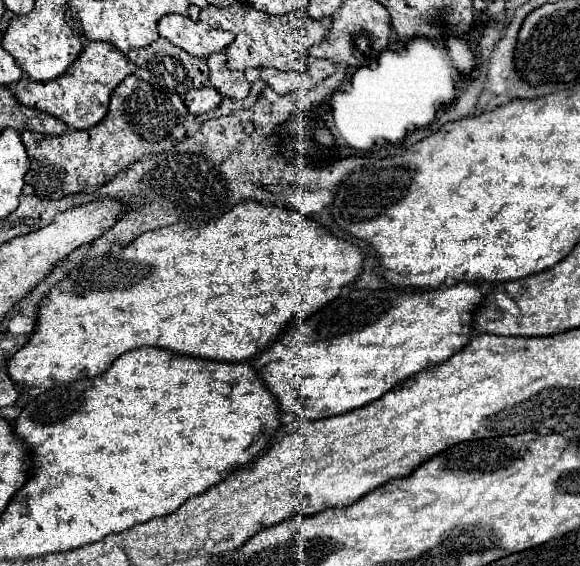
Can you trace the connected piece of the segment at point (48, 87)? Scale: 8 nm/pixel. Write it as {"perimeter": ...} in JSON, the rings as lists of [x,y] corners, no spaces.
{"perimeter":[[[92,41],[78,55],[74,65],[58,79],[52,81],[20,79],[16,83],[16,99],[26,107],[34,107],[62,119],[72,129],[90,129],[98,125],[106,115],[108,99],[114,87],[134,71],[136,65],[126,55],[122,55],[114,45],[104,41]]]}

